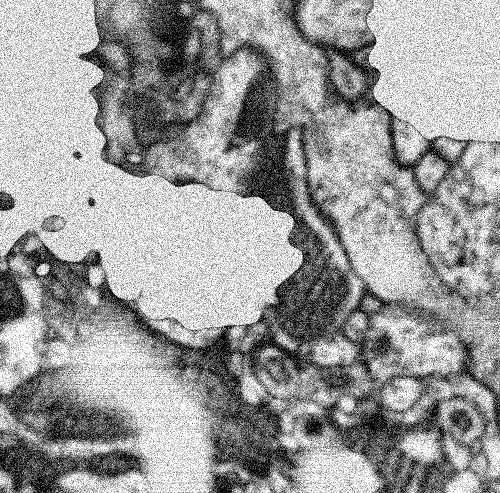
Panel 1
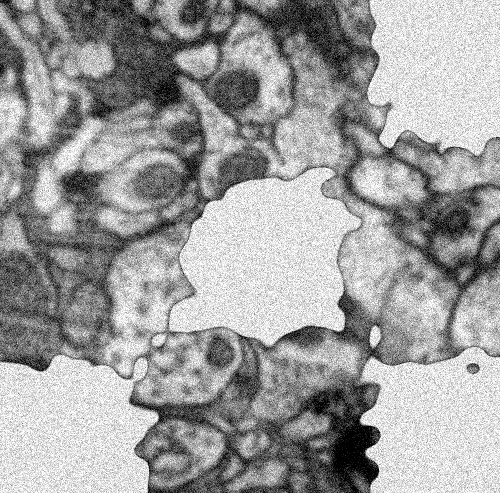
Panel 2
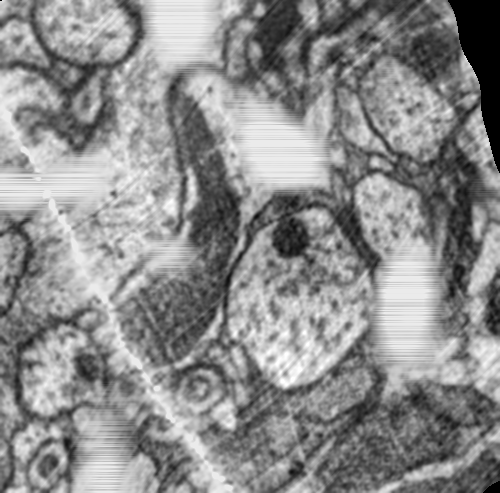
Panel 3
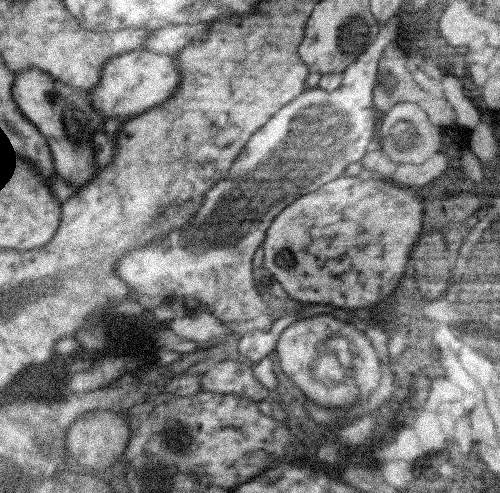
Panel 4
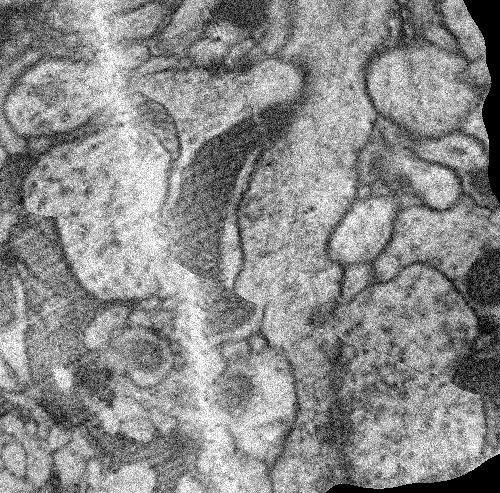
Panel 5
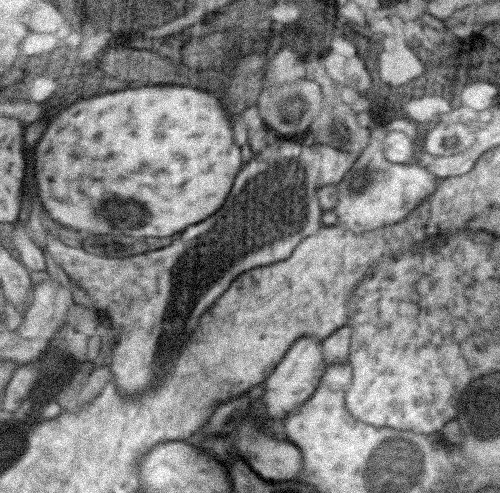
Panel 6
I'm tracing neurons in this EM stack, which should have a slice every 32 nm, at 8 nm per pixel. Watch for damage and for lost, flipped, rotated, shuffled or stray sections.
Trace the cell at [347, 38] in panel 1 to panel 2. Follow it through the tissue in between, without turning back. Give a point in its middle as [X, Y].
[493, 310]

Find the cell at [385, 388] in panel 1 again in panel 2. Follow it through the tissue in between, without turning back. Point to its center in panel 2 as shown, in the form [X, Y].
[197, 62]

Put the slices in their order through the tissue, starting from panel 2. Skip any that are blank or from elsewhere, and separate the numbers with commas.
2, 4, 5, 6, 3, 1

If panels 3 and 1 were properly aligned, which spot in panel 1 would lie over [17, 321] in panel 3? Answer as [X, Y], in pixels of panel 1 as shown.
[441, 296]

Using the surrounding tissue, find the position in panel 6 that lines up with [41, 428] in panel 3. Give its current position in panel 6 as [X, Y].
[433, 168]

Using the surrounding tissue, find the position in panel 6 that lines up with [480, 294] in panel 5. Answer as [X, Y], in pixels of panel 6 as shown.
[404, 448]

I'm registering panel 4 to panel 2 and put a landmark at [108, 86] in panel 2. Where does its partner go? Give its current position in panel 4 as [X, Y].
[443, 47]

